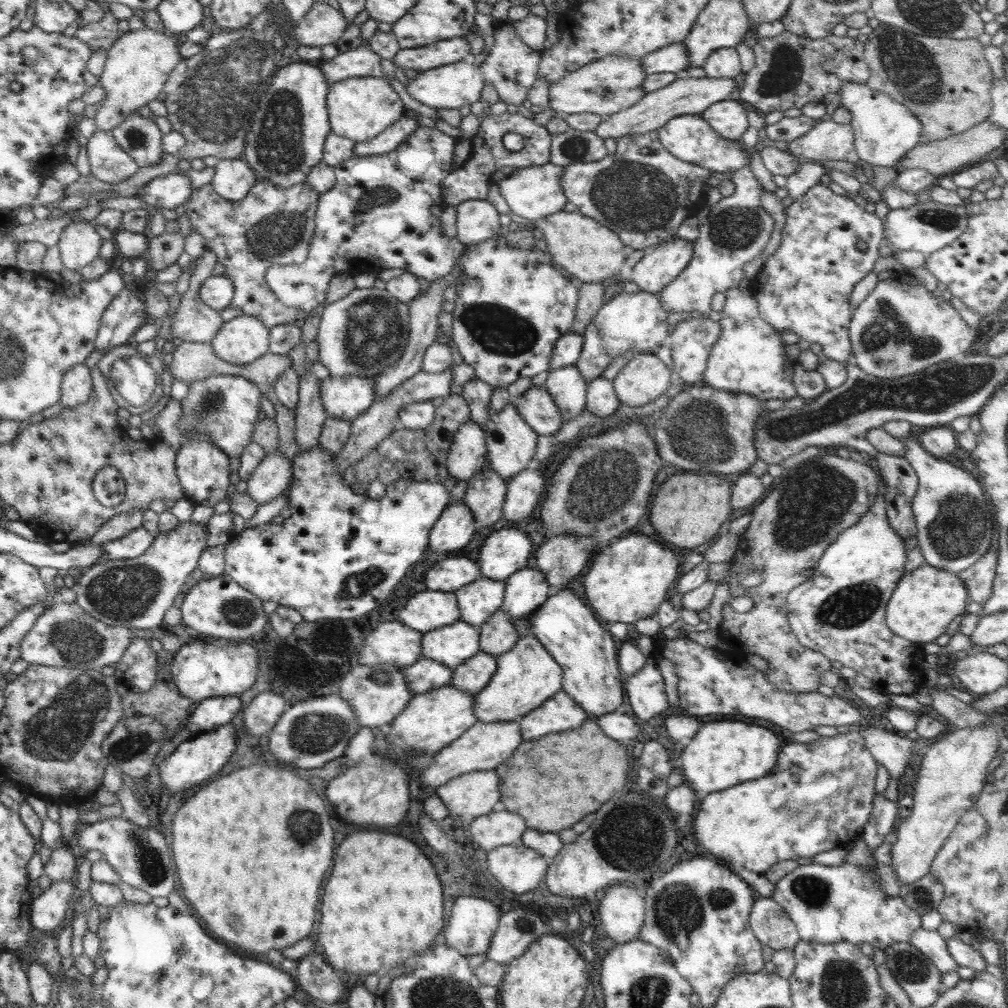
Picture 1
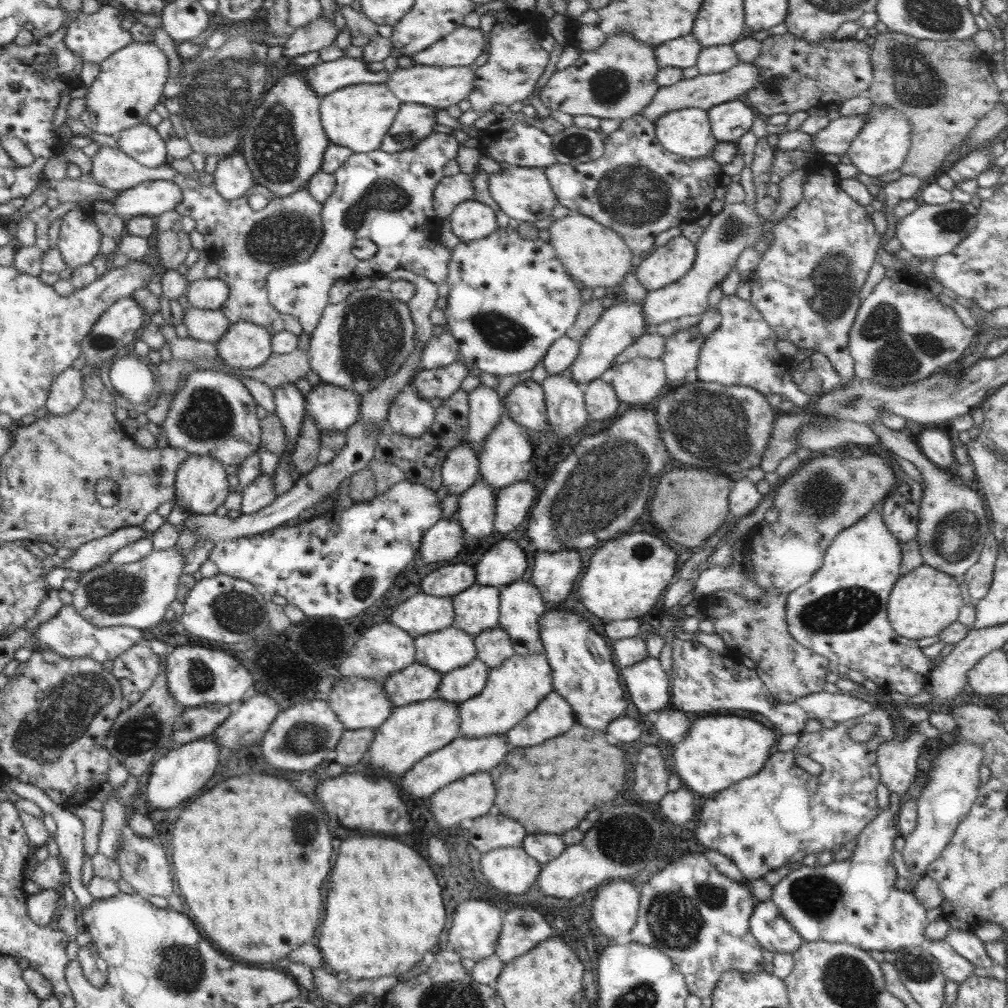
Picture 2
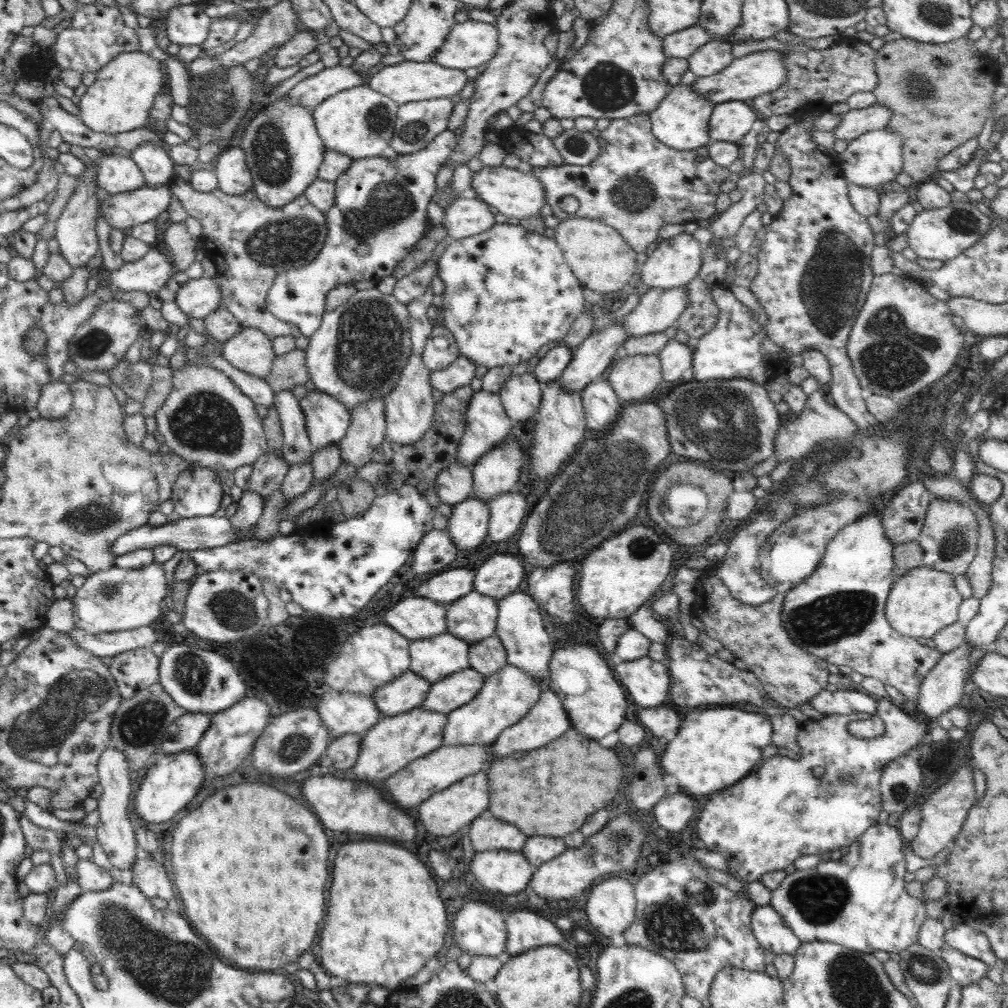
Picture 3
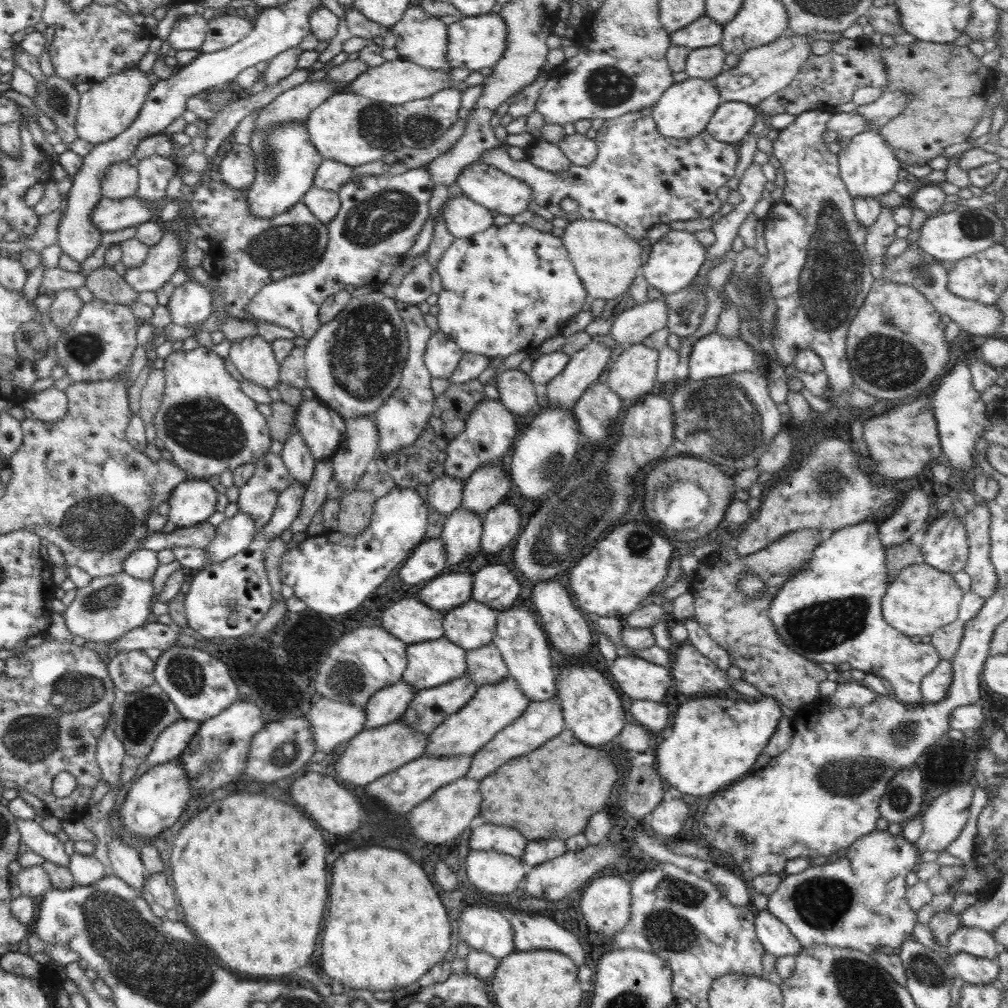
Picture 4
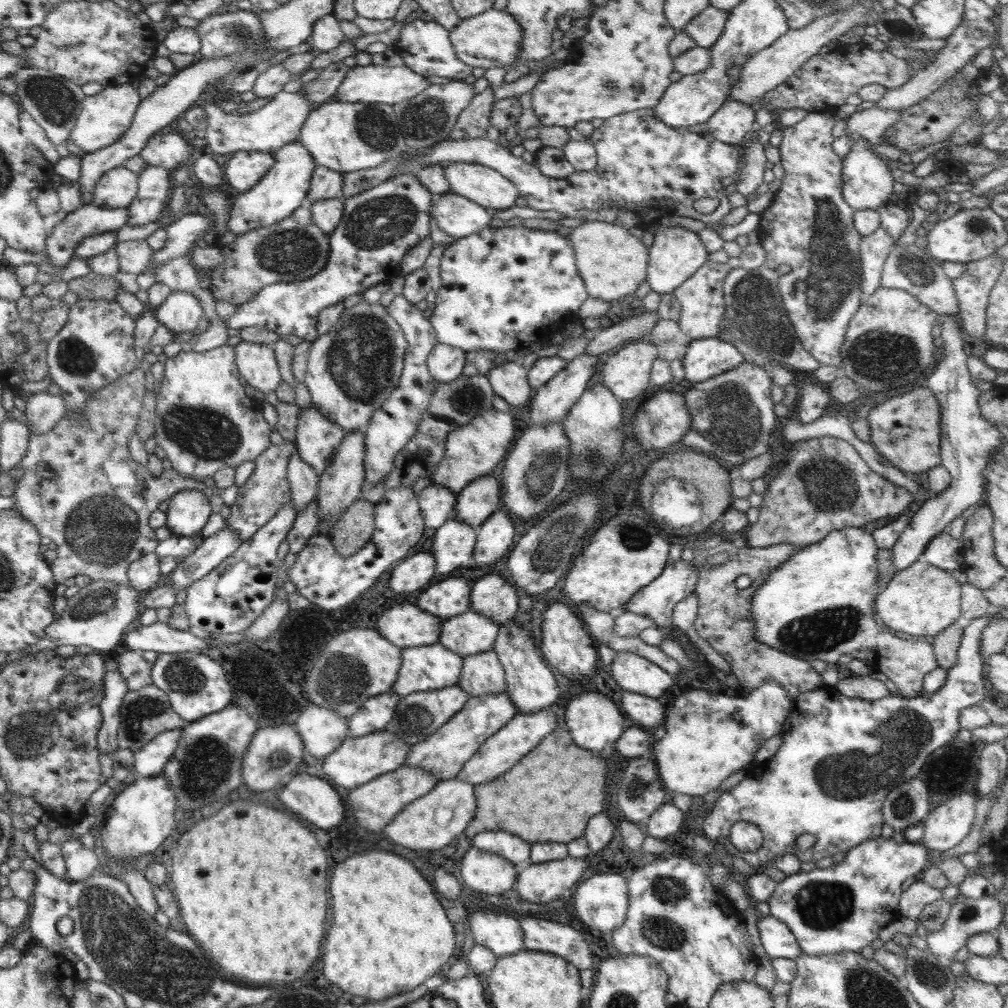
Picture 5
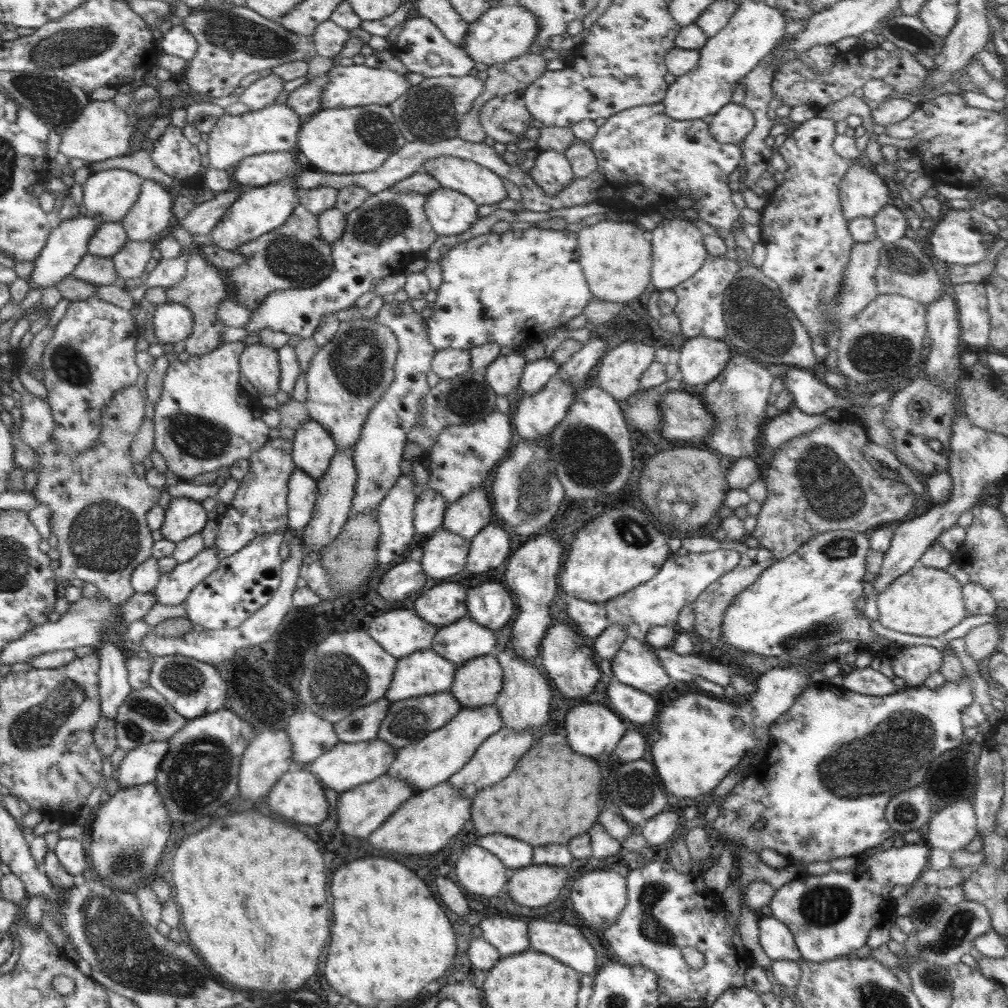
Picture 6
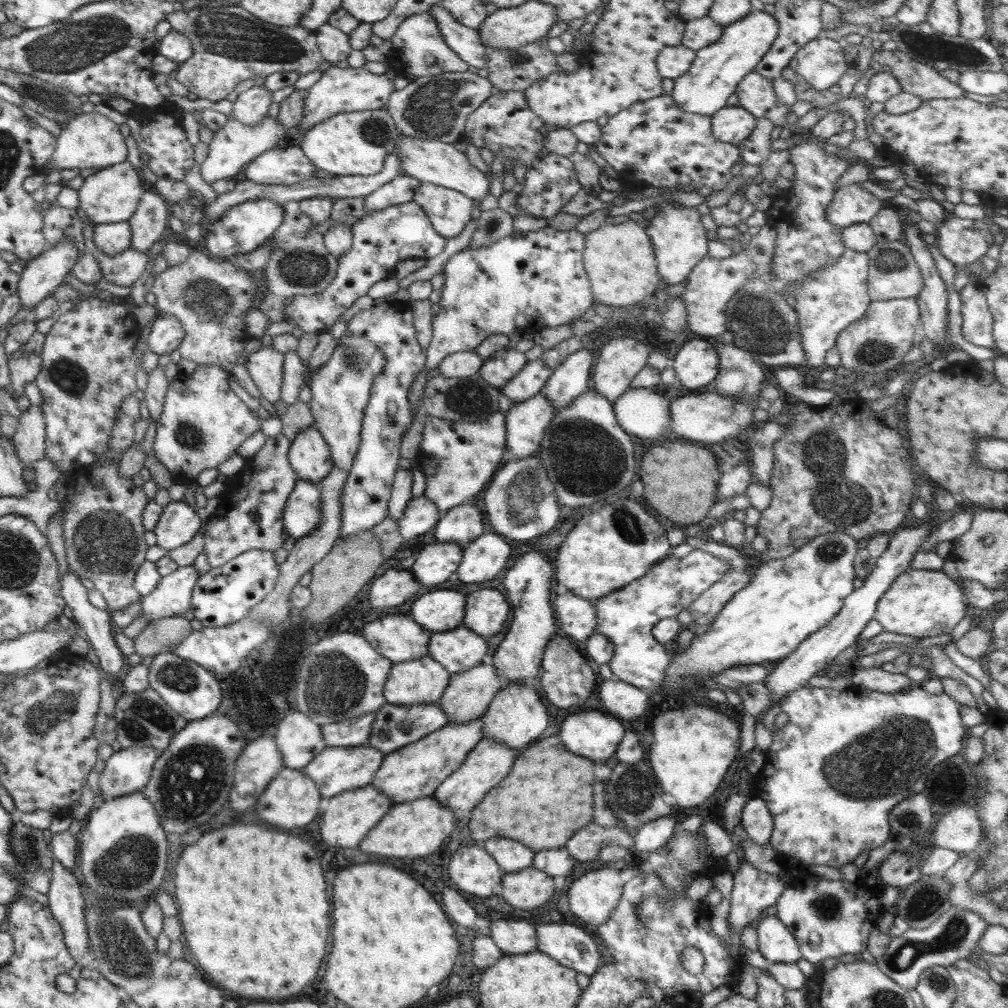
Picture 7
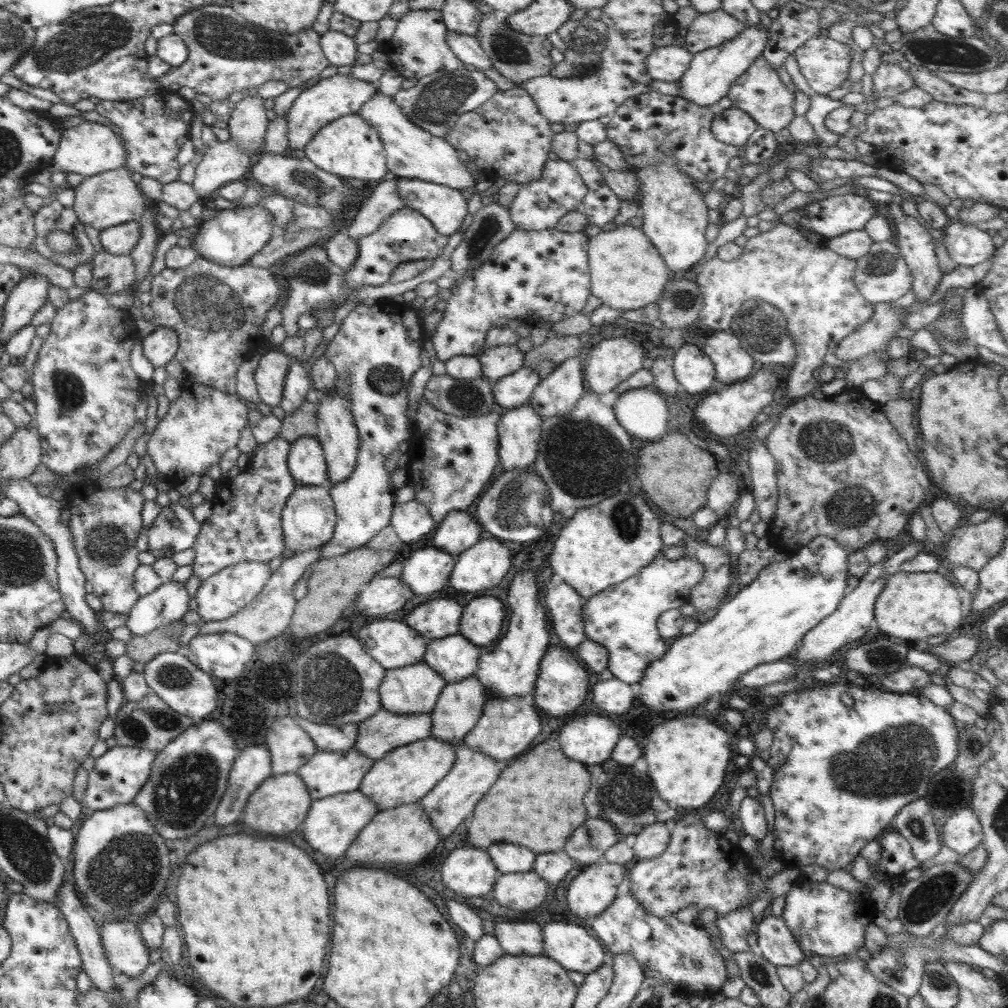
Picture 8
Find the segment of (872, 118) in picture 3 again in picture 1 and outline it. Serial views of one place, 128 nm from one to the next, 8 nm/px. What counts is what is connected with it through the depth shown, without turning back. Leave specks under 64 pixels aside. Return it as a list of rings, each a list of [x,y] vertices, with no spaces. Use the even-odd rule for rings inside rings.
[[[818,121],[806,134],[788,141],[787,151],[794,156],[804,156],[809,160],[846,160],[860,162],[852,149],[852,128],[850,124]]]

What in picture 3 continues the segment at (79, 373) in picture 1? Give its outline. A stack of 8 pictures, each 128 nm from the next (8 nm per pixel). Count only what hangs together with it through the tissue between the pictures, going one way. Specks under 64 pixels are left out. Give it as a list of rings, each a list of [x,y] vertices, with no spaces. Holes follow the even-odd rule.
[[[58,380],[42,387],[39,401],[35,407],[44,418],[60,419],[70,412],[72,405],[73,394],[69,384]]]

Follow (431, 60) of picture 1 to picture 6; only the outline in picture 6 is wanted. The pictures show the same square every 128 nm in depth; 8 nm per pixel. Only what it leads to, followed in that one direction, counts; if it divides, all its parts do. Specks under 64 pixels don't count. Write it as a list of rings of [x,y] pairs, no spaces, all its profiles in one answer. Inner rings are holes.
[[[514,1],[502,3],[497,8],[492,7],[482,14],[480,20],[469,24],[468,34],[464,37],[463,50],[472,61],[482,63],[488,68],[494,64],[508,63],[524,55],[534,44],[538,32],[540,32],[540,19],[532,11],[528,11]]]

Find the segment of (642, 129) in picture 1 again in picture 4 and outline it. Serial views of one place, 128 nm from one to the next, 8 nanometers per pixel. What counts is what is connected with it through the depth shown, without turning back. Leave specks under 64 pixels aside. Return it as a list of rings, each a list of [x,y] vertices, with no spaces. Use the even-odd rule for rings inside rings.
[[[792,34],[792,37],[780,37],[776,41],[764,46],[746,50],[740,55],[740,61],[736,68],[724,69],[715,76],[718,94],[725,101],[745,102],[752,106],[760,115],[759,104],[771,94],[786,88],[798,71],[812,56],[812,39],[806,35]]]

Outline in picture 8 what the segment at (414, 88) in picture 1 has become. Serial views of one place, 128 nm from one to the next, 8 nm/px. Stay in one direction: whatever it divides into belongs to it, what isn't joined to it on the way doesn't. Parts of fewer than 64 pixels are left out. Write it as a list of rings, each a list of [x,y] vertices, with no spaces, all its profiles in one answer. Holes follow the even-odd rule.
[[[341,74],[321,78],[316,84],[304,89],[293,102],[286,116],[289,147],[304,150],[320,128],[324,128],[336,118],[358,113],[358,110],[365,106],[365,102],[368,102],[369,98],[375,95],[377,89],[378,85],[358,80],[352,75]]]

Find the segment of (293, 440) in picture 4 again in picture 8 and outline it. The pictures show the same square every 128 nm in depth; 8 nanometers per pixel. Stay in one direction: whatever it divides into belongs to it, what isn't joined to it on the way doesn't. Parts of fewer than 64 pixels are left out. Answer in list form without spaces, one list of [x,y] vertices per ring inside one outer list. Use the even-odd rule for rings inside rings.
[[[297,485],[284,506],[281,524],[284,544],[295,553],[320,549],[328,544],[336,530],[336,513],[329,488],[326,486]]]

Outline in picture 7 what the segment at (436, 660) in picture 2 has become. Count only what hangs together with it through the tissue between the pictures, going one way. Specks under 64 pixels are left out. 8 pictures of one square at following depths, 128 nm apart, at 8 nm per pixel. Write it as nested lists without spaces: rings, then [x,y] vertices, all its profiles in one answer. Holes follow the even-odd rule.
[[[428,655],[393,664],[384,687],[385,702],[396,706],[438,703],[450,675]]]

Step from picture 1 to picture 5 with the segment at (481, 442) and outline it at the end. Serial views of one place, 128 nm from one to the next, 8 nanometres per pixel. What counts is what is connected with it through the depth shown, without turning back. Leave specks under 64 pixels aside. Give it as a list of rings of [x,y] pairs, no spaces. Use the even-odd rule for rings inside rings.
[[[436,484],[426,486],[417,496],[424,526],[438,529],[446,520],[456,518],[454,510],[456,500],[457,496],[444,486]]]

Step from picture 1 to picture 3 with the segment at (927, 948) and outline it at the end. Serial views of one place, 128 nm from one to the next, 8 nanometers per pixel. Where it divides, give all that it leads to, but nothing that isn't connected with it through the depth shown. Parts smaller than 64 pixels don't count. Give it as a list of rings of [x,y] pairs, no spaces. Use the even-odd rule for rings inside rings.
[[[944,944],[937,954],[946,962],[950,977],[961,987],[980,982],[992,969],[984,962],[953,950]]]

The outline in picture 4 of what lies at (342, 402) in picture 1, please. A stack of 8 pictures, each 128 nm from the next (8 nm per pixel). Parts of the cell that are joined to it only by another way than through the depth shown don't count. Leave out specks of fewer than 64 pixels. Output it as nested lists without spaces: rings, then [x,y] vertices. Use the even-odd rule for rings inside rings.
[[[316,396],[296,407],[295,424],[315,462],[333,458],[345,436],[345,420]]]

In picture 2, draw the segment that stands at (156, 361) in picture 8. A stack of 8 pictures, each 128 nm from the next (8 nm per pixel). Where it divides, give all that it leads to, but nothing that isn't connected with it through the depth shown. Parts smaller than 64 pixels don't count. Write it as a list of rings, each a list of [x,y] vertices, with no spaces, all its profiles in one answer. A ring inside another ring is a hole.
[[[206,277],[189,283],[185,294],[192,307],[218,311],[229,297],[229,288],[218,278]]]

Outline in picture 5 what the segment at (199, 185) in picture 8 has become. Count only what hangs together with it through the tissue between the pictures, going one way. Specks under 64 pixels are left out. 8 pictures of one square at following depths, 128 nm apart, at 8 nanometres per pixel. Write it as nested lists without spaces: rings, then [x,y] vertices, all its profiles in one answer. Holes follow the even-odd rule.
[[[283,90],[250,114],[226,114],[219,104],[204,104],[201,107],[204,109],[206,121],[208,121],[205,137],[207,146],[220,156],[251,150],[271,153],[281,149],[289,142],[298,141],[302,126],[313,108],[305,94],[300,91],[286,92]]]

